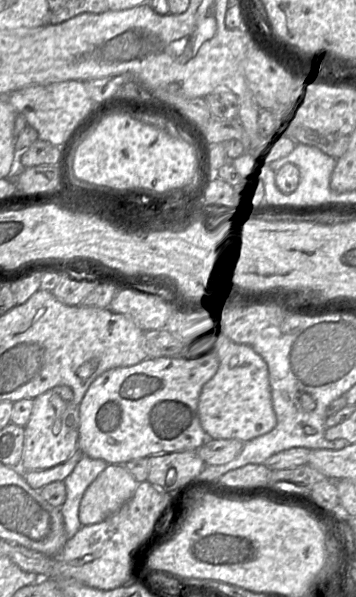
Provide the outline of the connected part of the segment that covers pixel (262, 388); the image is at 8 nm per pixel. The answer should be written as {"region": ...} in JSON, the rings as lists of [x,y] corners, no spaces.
{"region":[[[223,336],[192,337],[187,339],[187,351],[215,352],[220,357],[218,371],[203,386],[198,402],[200,423],[209,439],[249,442],[275,428],[269,368],[251,345],[237,344]]]}

